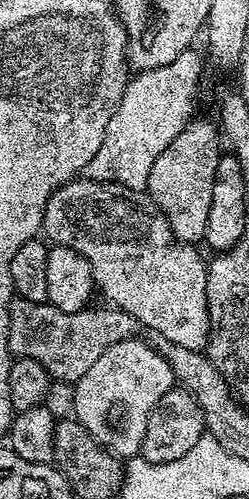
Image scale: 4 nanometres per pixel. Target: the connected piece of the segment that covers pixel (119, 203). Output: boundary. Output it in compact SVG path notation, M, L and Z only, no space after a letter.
M84 176L76 177L74 180L59 186L51 194L51 198L47 202L47 207L43 213L43 229L42 233L54 245L69 246L77 251L82 258L91 265L91 271L95 277L95 284L98 293L104 294L108 298L112 307L118 308L126 312L129 316L135 318L136 323L140 327L148 326L151 330L156 330L160 334L163 342L172 342L173 344L181 344L181 348L189 348L190 350L202 351L207 344L207 336L209 333L209 323L207 321L207 262L198 254L194 245L185 242L176 242L171 225L167 223L167 217L163 211L155 207L155 203L142 190L130 190L127 187L119 186L117 183L94 182L93 179Z

